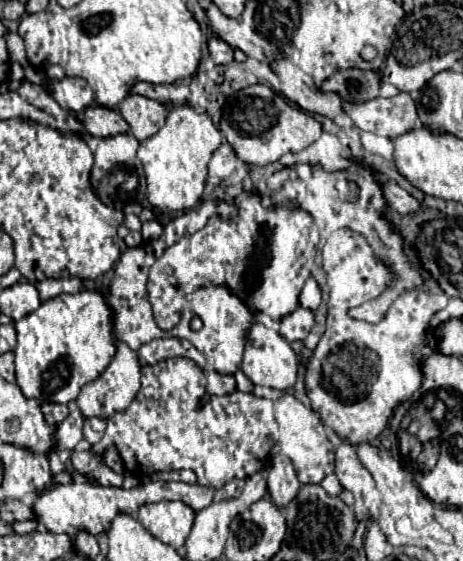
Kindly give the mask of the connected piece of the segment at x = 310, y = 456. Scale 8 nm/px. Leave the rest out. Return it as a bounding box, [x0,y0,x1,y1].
[274,393,334,483]

